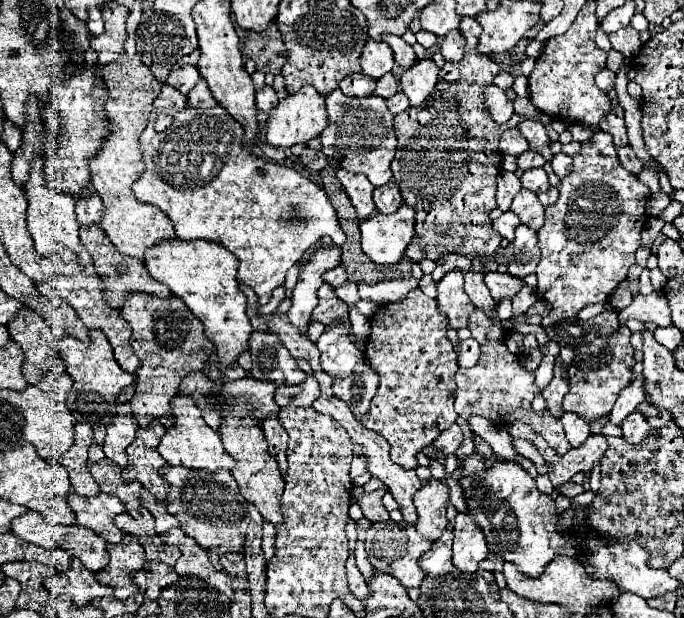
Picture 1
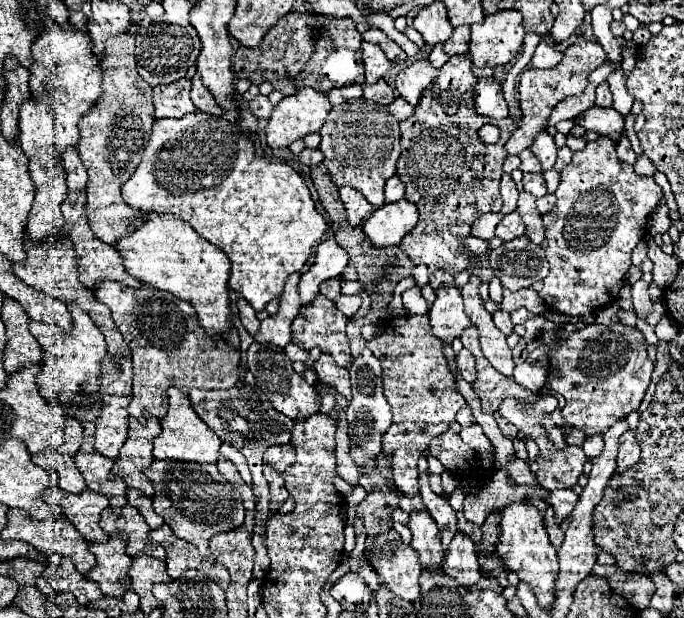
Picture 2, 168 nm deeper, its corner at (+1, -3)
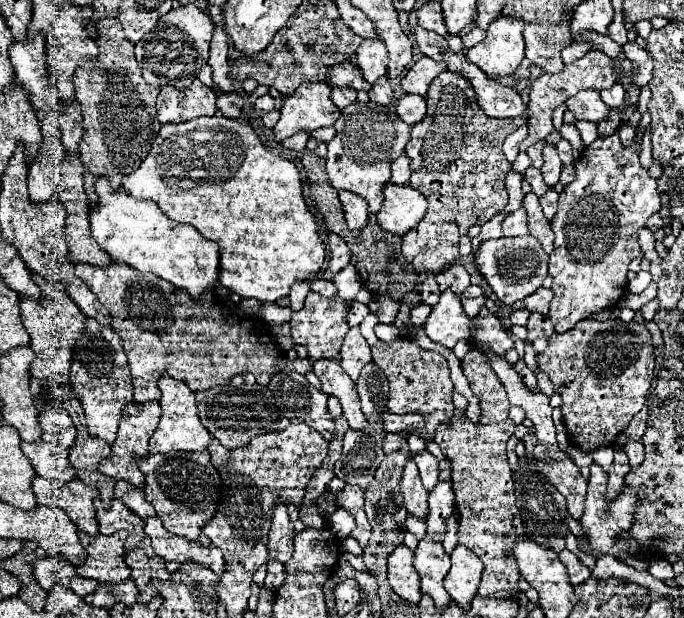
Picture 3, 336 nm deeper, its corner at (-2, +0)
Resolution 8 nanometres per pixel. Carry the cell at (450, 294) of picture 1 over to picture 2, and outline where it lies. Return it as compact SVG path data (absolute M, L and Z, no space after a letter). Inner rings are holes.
M444 287L436 291L436 301L430 307L430 325L436 337L444 343L460 337L462 329L470 325L470 317L464 313L464 303L458 287Z

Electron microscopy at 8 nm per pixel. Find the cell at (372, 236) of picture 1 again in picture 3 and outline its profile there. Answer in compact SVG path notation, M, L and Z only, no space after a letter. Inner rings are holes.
M389 180L383 188L383 196L383 206L377 212L377 224L383 230L403 236L423 220L427 200L419 190L413 190L409 184L399 186Z

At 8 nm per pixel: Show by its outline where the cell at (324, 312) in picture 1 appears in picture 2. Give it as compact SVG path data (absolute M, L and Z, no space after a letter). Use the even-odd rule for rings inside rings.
M318 295L308 309L302 309L292 323L292 343L312 349L320 347L324 353L330 353L340 367L346 367L350 357L350 345L346 339L348 317L340 313L324 295Z

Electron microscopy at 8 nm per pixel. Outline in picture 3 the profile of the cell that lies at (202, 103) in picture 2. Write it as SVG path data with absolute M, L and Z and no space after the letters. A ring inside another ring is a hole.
M231 92L231 94L221 94L217 98L219 98L219 102L217 102L219 114L223 114L227 118L239 118L239 114L243 110L243 104L245 104L239 94Z

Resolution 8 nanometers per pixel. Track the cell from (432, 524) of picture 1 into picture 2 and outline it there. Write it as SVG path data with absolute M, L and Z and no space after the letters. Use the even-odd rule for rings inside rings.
M412 511L408 527L412 529L412 547L420 553L422 567L436 567L442 563L442 541L440 541L440 529L432 515L422 511Z

